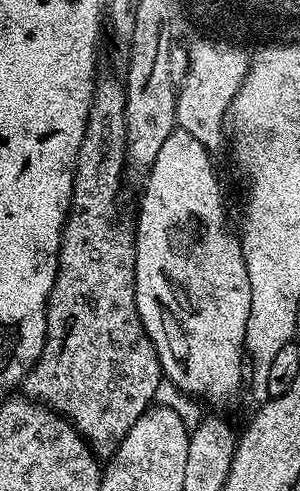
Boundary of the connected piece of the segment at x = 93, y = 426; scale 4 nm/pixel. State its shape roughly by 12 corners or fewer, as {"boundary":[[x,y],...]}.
{"boundary":[[125,84],[76,154],[27,398],[107,461],[162,384],[116,220]]}

